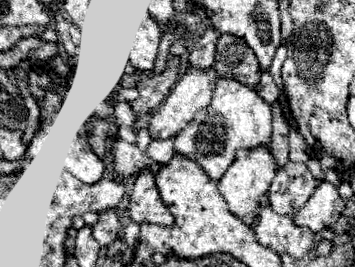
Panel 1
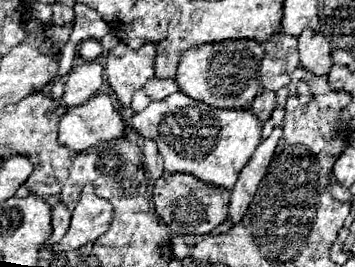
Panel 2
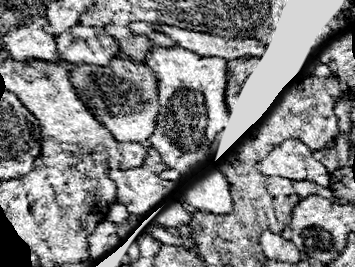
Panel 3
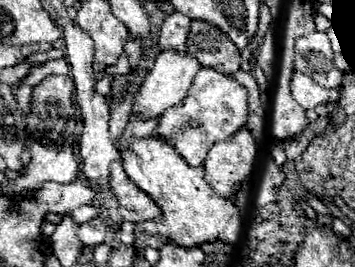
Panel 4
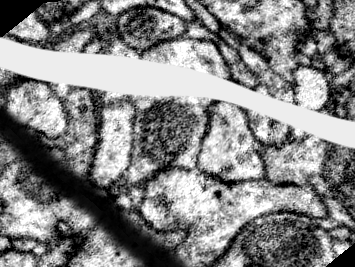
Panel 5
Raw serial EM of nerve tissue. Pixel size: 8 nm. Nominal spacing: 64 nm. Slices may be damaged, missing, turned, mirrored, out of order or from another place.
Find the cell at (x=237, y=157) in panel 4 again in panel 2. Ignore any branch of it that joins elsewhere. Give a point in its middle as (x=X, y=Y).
(x=224, y=74)

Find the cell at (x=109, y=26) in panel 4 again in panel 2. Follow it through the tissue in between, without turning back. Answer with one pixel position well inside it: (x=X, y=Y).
(x=90, y=219)

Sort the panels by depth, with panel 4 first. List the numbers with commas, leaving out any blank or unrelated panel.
4, 1, 5, 3, 2

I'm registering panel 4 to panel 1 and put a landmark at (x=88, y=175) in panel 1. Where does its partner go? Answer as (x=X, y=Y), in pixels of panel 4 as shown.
(x=65, y=176)

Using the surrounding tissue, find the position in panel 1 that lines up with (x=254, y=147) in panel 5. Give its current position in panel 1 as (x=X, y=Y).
(x=263, y=208)

